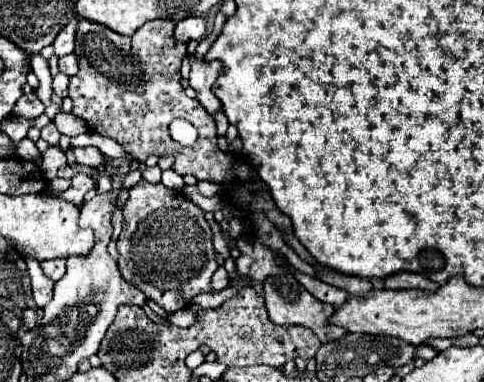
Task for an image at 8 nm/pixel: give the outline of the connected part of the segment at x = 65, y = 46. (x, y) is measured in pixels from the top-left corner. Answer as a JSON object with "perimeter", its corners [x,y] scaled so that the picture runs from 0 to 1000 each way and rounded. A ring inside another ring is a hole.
{"perimeter":[[[149,47],[149,58],[140,58],[124,89],[116,94],[112,105],[112,141],[116,147],[136,147],[136,141],[149,141],[153,136],[153,89],[157,89],[157,63],[161,63],[161,47]]]}

